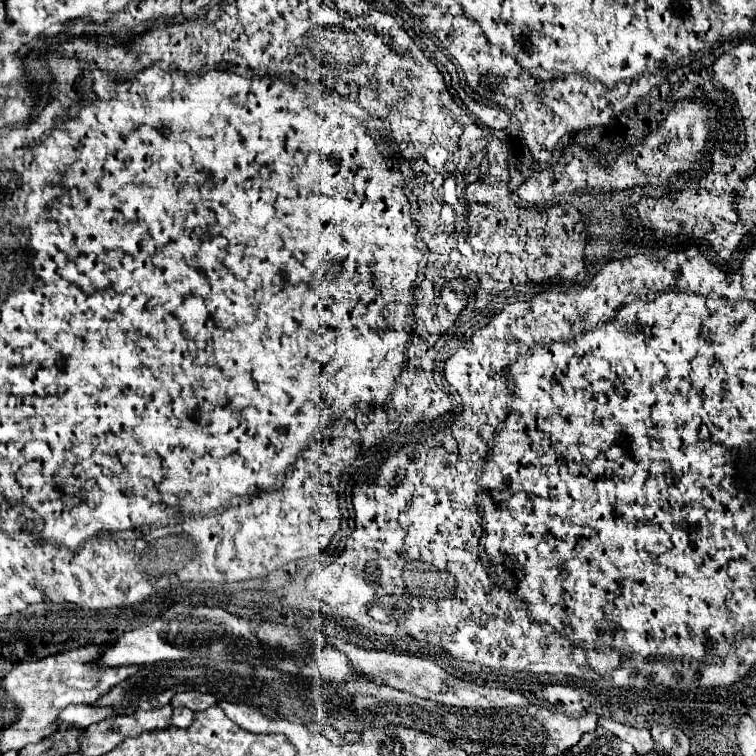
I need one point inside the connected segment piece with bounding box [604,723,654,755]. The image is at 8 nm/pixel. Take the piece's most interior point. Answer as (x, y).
(639, 737)

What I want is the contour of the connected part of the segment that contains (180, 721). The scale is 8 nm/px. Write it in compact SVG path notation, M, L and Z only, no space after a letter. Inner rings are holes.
M174 709L172 713L172 725L174 727L188 727L194 719L194 711L188 711L188 709Z

